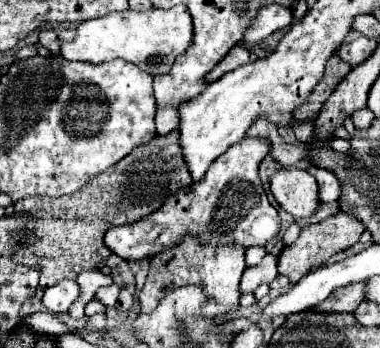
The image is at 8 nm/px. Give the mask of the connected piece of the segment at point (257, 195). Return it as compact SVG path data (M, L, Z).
M242 138L210 166L204 180L192 184L190 190L172 194L158 212L134 224L110 228L104 236L106 248L124 260L146 260L180 244L184 236L194 236L200 244L214 246L268 246L280 232L280 216L268 202L258 176L258 164L266 154L268 140Z

